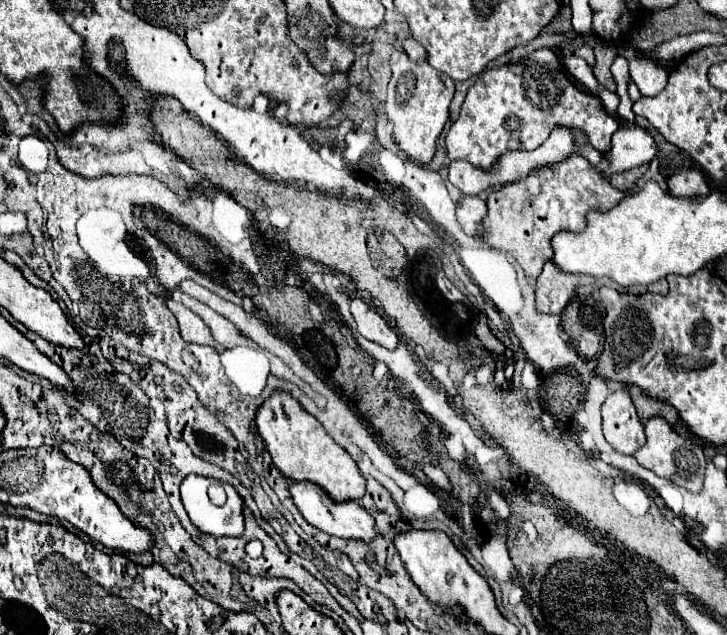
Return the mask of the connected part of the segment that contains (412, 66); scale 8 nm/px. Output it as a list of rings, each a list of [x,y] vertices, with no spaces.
[[[396,49],[390,57],[392,77],[388,83],[388,99],[386,99],[386,117],[394,125],[394,141],[406,153],[408,159],[428,165],[436,153],[436,141],[448,121],[448,107],[454,95],[454,81],[438,71],[434,71],[428,63],[412,63],[406,51]]]

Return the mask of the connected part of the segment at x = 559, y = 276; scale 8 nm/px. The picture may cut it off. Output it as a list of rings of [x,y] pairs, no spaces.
[[[546,261],[542,273],[536,279],[536,307],[546,315],[560,315],[568,305],[572,293],[580,285],[592,285],[590,275],[570,275],[560,271],[554,263]]]

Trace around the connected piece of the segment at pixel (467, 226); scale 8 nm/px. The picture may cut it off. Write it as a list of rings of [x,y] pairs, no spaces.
[[[462,195],[456,203],[456,217],[458,217],[458,223],[462,225],[464,233],[476,237],[478,231],[482,229],[482,219],[486,217],[484,199]]]

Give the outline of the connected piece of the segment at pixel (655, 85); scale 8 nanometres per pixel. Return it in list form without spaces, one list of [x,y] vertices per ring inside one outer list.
[[[632,47],[618,49],[618,53],[630,61],[630,77],[638,85],[638,89],[644,97],[654,97],[666,87],[668,73],[664,69],[656,67],[648,59],[638,59],[636,51]]]

